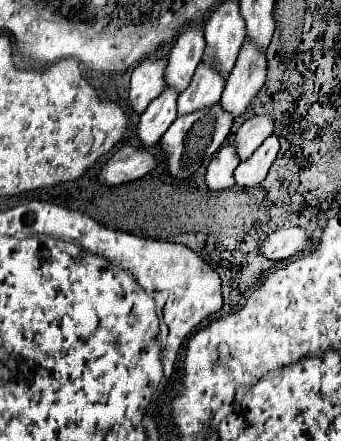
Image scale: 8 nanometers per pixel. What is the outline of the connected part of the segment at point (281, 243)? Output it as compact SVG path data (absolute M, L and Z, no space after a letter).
M291 227L291 229L279 229L273 235L267 237L261 251L267 259L289 259L291 255L297 255L311 247L311 235L303 227Z

